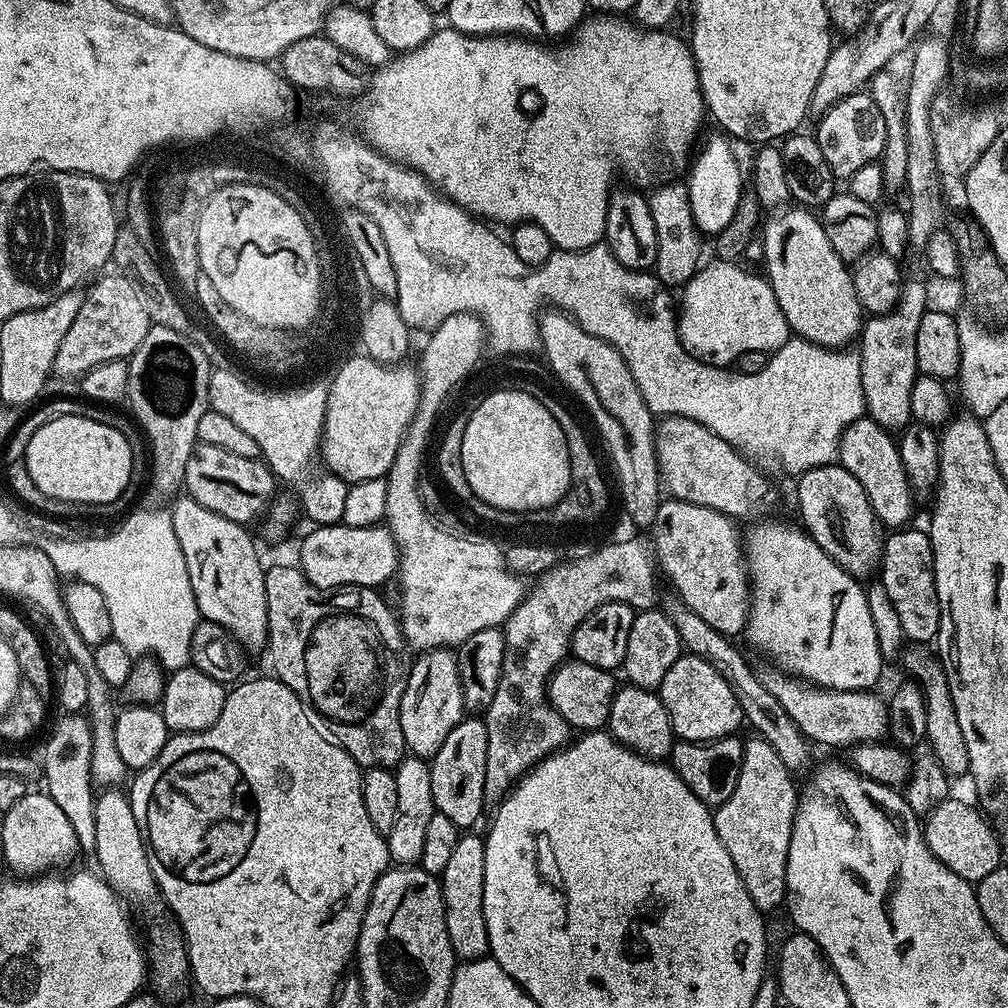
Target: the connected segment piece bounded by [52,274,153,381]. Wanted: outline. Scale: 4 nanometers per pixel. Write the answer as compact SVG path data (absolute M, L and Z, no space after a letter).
M101 275L95 281L97 284L89 292L83 293L82 310L78 310L78 318L74 318L70 330L66 330L66 338L62 338L62 346L58 346L52 367L57 377L65 376L75 381L85 376L94 366L102 366L102 362L123 360L138 350L142 338L146 338L153 324L146 314L143 300L140 300L133 281L127 275L113 275Z

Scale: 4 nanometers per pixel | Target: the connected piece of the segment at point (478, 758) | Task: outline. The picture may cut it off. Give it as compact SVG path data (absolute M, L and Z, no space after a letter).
M468 714L450 730L446 742L430 761L430 790L434 790L436 811L446 814L461 830L472 830L486 809L486 722L479 715Z

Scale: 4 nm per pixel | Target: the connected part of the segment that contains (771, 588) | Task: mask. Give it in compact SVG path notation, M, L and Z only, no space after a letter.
M765 519L763 522L756 522L751 525L752 528L746 532L746 559L748 562L748 574L752 586L752 608L748 611L748 627L746 629L746 637L760 652L765 652L769 656L773 665L779 666L783 671L803 678L805 681L811 682L822 688L850 688L860 690L865 687L867 680L872 680L880 672L880 664L882 657L878 648L877 635L874 632L873 619L870 618L870 611L867 605L866 588L857 577L851 576L846 570L842 570L842 566L838 566L826 554L826 550L822 550L822 546L818 546L818 542L814 542L814 538L804 531L803 527L795 526L791 528L788 524L775 524L774 521Z

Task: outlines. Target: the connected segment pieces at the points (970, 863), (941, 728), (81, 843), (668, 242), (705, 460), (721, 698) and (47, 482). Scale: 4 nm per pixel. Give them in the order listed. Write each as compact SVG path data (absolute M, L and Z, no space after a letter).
M949 798L938 802L938 806L928 813L922 824L924 841L927 842L934 858L938 858L938 862L954 870L954 874L958 874L973 886L982 878L986 878L986 874L994 874L994 870L1002 864L997 829L993 825L991 828L980 817L981 809L976 808L971 808L964 800Z
M908 646L903 649L902 661L909 677L915 678L924 694L926 706L926 734L924 740L927 747L938 758L942 770L949 778L969 775L970 754L966 754L966 741L962 735L958 713L954 711L954 698L950 698L950 686L946 682L944 665L940 663L937 653L924 646Z
M66 714L59 717L44 748L42 776L44 772L45 791L62 809L62 816L69 819L74 828L77 847L88 854L95 851L94 810L95 793L90 768L92 753L92 728L82 714Z
M678 180L659 185L649 195L648 205L653 215L655 233L658 237L656 263L652 267L653 273L664 287L683 287L698 270L700 239L702 239L699 228L694 222L693 211L690 210L687 185Z
M665 416L659 421L656 460L660 463L660 478L669 497L713 508L737 522L759 521L776 500L776 492L768 485L767 478L752 469L755 468L753 461L690 418Z
M682 654L658 689L660 701L670 714L672 731L682 740L720 740L739 733L745 723L742 706L726 678L710 662L691 654Z
M57 415L54 422L46 422L30 438L27 450L24 451L24 466L28 478L50 498L69 500L75 504L102 504L111 506L128 488L132 480L133 445L114 426L106 426L92 416Z

